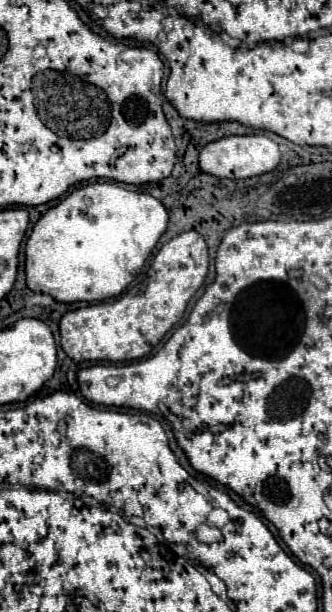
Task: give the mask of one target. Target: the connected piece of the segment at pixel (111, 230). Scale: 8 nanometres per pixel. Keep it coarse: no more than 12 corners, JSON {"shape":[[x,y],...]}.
{"shape":[[90,183],[34,225],[26,283],[118,297],[166,227],[156,197]]}

